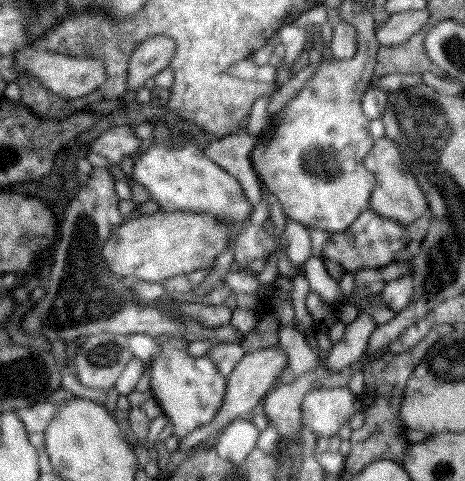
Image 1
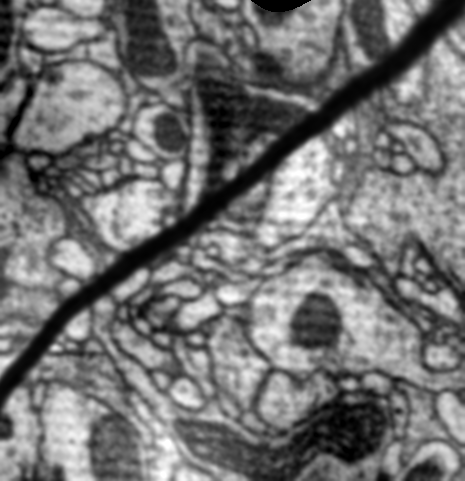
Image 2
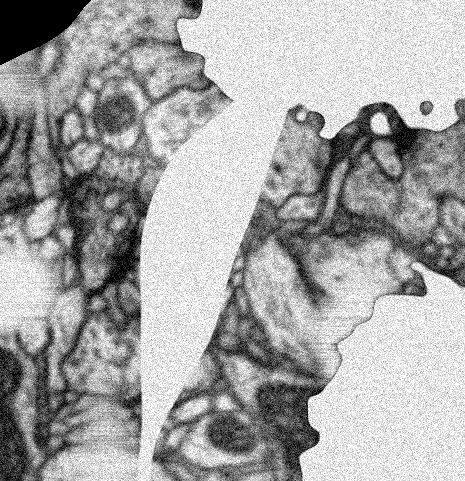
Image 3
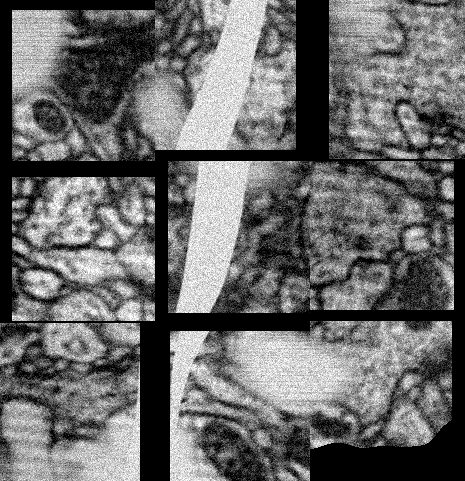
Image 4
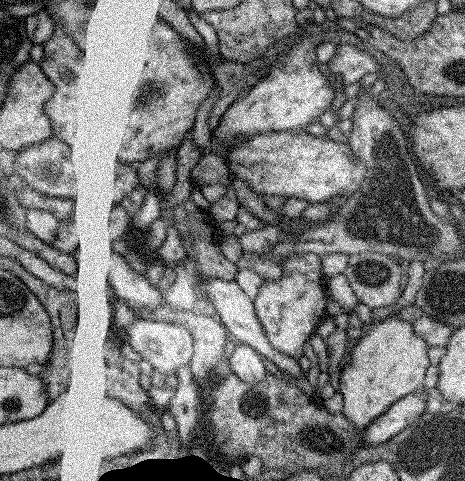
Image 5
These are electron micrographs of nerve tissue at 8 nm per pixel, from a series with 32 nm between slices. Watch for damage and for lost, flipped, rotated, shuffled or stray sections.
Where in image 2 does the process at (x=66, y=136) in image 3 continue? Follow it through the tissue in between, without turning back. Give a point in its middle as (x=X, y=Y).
(x=182, y=392)

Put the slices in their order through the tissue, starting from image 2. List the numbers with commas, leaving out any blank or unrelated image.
2, 1, 5, 4, 3

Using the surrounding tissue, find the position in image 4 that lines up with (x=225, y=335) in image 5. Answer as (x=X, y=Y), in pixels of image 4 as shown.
(x=76, y=291)

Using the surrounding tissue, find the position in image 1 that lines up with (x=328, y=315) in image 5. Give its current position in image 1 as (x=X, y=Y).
(x=145, y=395)

